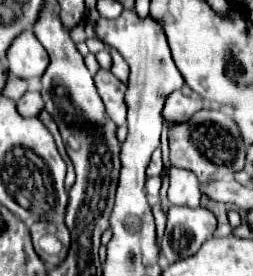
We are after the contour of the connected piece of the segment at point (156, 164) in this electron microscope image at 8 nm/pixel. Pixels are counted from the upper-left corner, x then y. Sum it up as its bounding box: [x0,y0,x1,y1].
[146,148,162,176]

